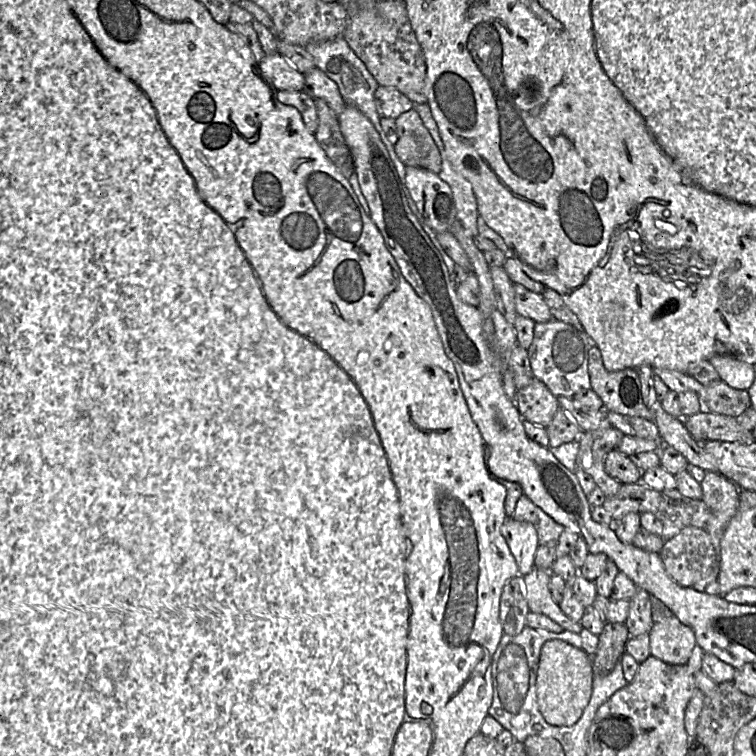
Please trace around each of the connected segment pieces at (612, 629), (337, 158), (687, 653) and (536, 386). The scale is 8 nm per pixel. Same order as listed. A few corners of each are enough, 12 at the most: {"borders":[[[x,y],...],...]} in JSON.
{"borders":[[[609,623],[591,656],[593,676],[609,674],[625,653],[625,623]],[[322,99],[315,139],[346,178],[353,158],[339,128],[338,116]],[[675,615],[655,623],[651,655],[686,664],[697,644]],[[536,378],[517,392],[522,418],[545,429],[560,407]]]}

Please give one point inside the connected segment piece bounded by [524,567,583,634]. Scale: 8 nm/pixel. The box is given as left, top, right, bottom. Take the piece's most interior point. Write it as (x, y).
(537, 592)

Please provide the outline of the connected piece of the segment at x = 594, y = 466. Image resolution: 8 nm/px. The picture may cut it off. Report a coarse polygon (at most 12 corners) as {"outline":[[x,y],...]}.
{"outline":[[615,427],[582,432],[577,468],[606,497],[621,483],[604,469],[624,434]]}

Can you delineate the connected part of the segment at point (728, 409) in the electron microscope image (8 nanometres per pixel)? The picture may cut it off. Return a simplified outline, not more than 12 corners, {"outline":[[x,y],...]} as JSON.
{"outline":[[721,379],[703,388],[704,410],[738,417],[751,406],[747,390]]}

